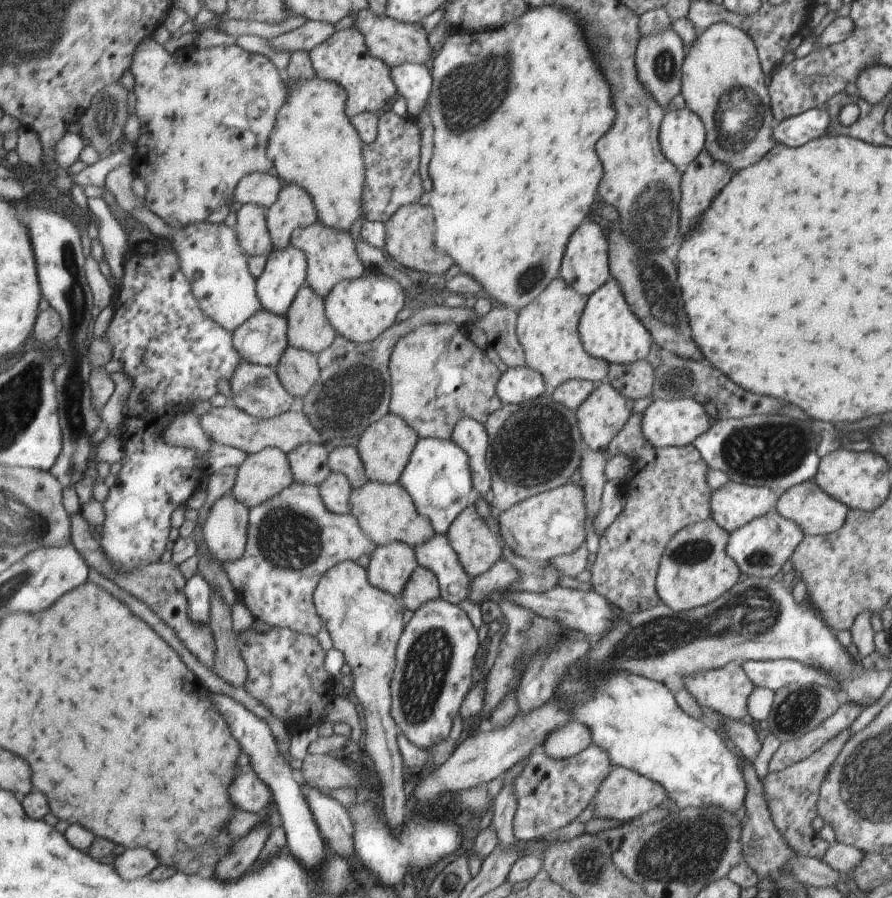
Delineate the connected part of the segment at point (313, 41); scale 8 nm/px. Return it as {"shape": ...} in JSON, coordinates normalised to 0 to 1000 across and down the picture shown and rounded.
{"shape":[[[344,22],[340,29],[317,37],[303,46],[307,52],[323,56],[326,60],[328,57],[348,59],[354,51],[369,45],[376,37],[373,26]]]}

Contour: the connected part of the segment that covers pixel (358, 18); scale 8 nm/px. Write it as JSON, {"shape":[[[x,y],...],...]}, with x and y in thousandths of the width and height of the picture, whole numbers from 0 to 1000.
{"shape":[[[414,9],[402,14],[397,14],[398,22],[396,31],[408,39],[408,47],[411,50],[413,59],[418,65],[426,66],[435,75],[444,75],[454,70],[476,72],[485,63],[484,56],[479,48],[479,38],[471,26],[447,26],[434,18],[424,19]]]}

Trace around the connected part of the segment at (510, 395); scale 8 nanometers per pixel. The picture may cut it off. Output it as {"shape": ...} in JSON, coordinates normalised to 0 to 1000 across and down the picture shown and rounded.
{"shape":[[[591,408],[570,409],[556,429],[556,439],[564,451],[593,448],[614,439],[609,419]]]}

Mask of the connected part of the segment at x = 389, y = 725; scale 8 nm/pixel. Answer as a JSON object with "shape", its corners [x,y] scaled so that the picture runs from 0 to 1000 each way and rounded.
{"shape":[[[398,625],[380,626],[360,643],[353,669],[357,683],[371,705],[374,722],[387,728],[388,738],[393,744],[396,773],[408,795],[408,837],[418,849],[430,911],[436,911],[441,929],[447,929],[454,909],[461,904],[454,900],[452,847],[443,826],[445,813],[438,796],[438,753],[443,745],[444,717],[452,699],[452,677],[439,661],[409,646],[409,636]]]}

